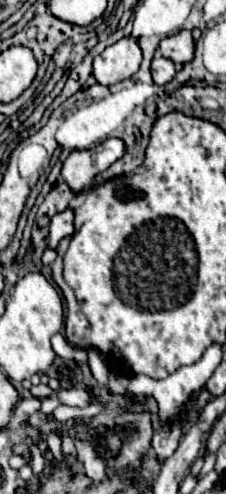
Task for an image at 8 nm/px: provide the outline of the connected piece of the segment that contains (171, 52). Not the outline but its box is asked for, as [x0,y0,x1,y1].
[159,30,195,64]

